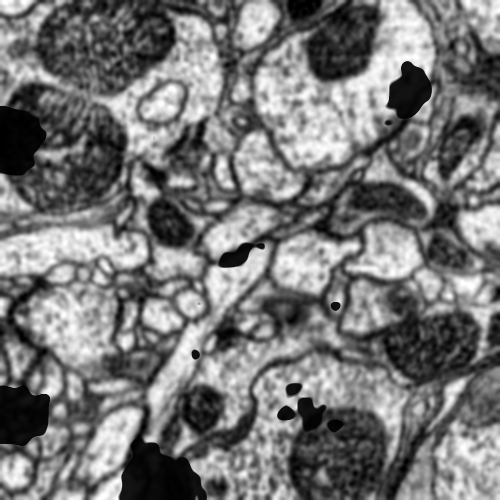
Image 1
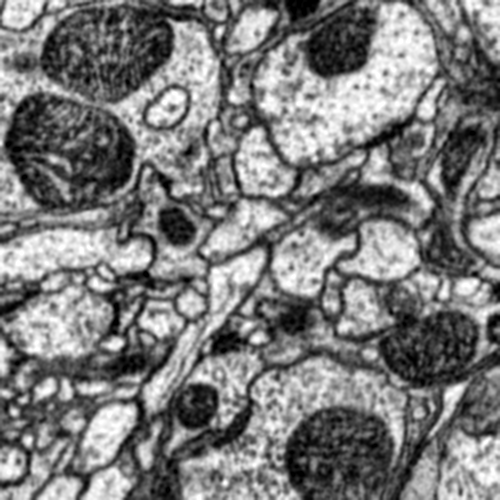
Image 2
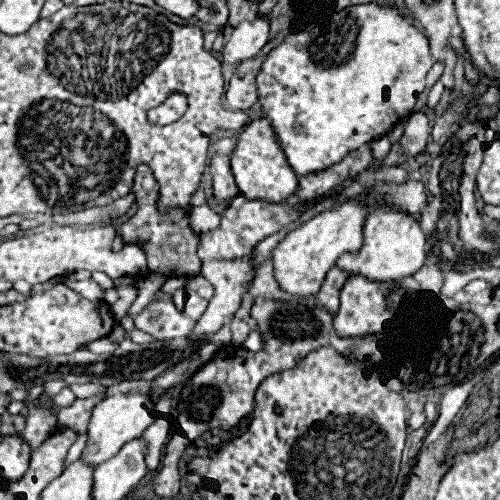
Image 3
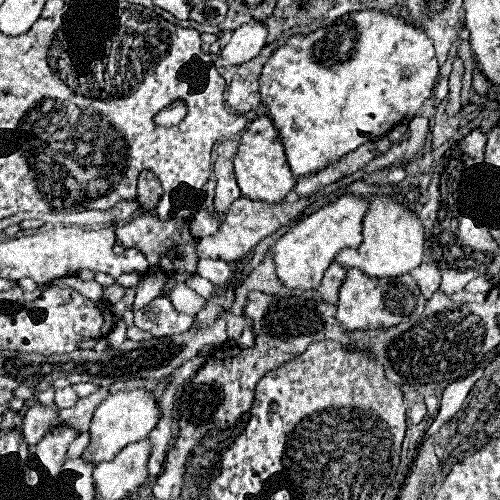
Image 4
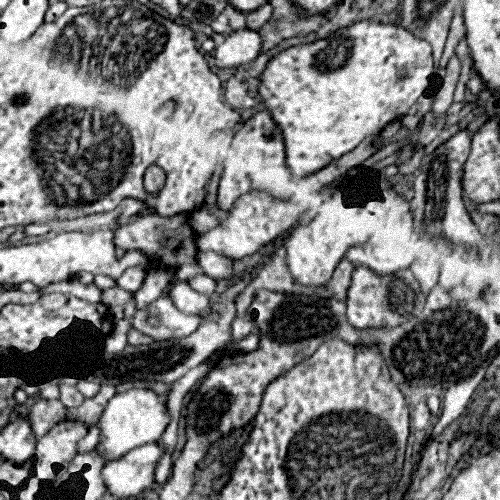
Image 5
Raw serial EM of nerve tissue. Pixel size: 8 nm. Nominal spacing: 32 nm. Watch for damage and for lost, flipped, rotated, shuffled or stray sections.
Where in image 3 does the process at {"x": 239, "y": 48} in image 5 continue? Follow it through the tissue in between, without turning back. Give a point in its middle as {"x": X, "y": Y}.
{"x": 247, "y": 39}

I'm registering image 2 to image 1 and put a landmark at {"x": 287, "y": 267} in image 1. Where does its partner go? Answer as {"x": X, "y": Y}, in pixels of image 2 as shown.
{"x": 283, "y": 270}

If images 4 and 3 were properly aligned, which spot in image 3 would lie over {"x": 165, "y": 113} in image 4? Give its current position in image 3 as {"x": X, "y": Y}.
{"x": 163, "y": 111}

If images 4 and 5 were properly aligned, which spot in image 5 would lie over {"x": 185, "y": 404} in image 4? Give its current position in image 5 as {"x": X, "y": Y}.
{"x": 189, "y": 412}

